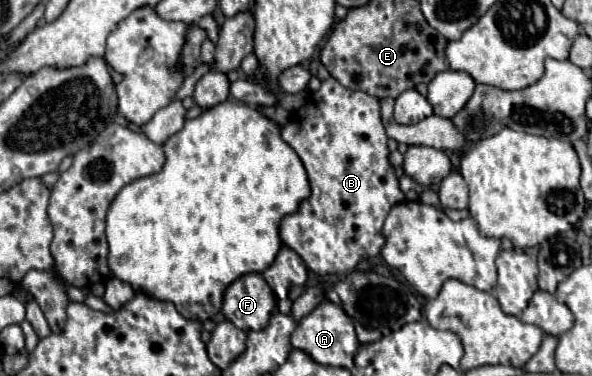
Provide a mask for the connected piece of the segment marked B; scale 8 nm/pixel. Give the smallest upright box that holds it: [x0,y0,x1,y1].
[279,77,405,277]

